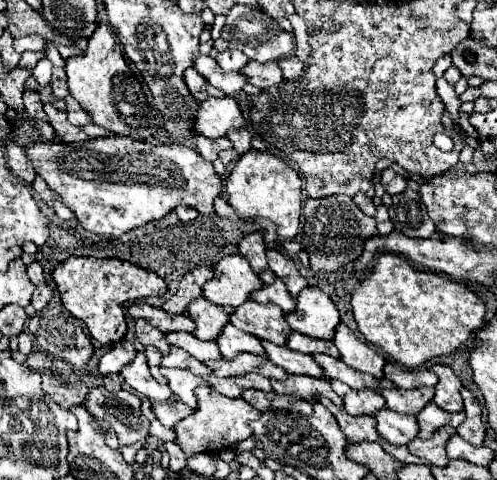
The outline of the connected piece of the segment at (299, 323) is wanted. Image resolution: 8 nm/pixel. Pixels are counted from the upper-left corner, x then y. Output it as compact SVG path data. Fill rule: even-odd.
M308 286L296 298L296 312L286 314L286 322L300 334L332 340L340 316L334 302L322 290Z

